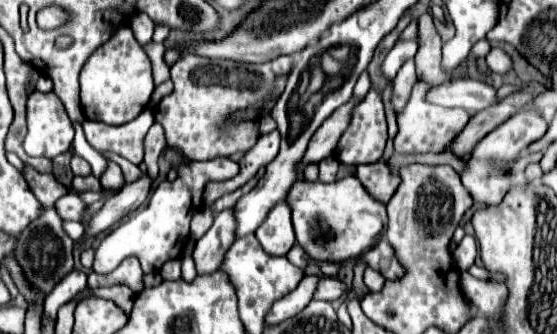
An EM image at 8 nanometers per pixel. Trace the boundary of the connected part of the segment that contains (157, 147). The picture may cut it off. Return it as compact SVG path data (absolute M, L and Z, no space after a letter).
M153 122L153 126L149 128L147 136L145 136L145 166L147 166L147 174L155 180L159 174L159 166L157 166L157 158L163 152L163 148L167 146L165 142L165 134L161 124Z

